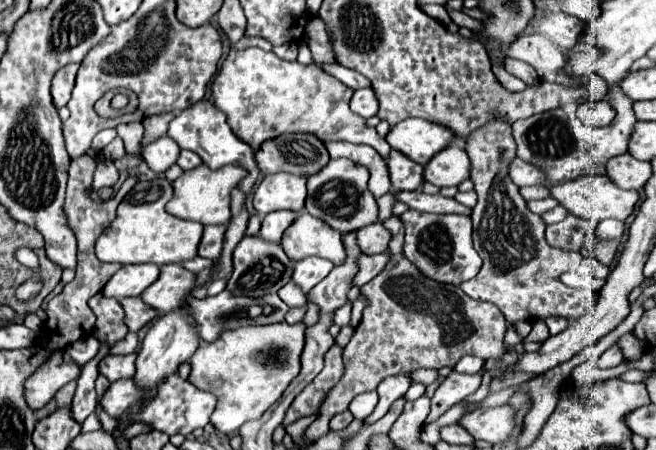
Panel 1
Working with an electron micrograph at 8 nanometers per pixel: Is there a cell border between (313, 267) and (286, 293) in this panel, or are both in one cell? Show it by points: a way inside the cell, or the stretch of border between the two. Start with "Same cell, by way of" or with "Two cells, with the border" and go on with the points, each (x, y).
Two cells, with the border (291, 281), (293, 281), (293, 283), (295, 283), (297, 287), (300, 287), (305, 293), (307, 293)

